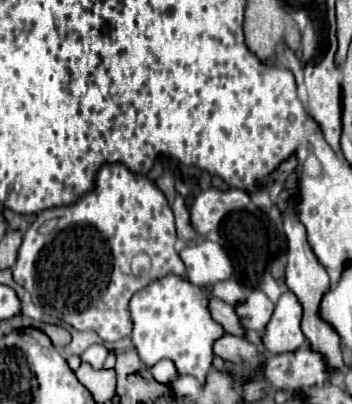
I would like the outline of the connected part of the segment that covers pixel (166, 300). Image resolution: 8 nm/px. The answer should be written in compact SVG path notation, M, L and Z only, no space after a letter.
M166 275L158 281L152 281L132 297L132 341L146 369L160 359L172 359L180 373L194 375L200 383L204 383L204 377L212 367L212 343L224 333L220 325L212 321L206 309L206 299L204 287L196 287L178 275Z

